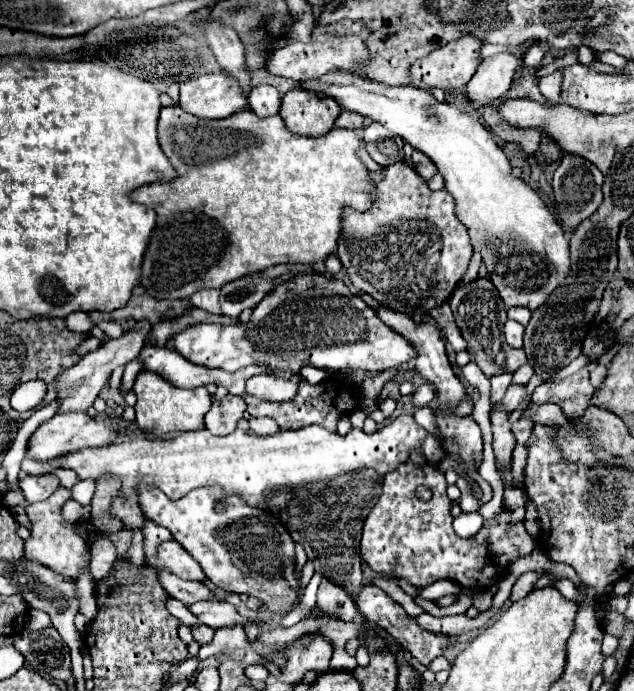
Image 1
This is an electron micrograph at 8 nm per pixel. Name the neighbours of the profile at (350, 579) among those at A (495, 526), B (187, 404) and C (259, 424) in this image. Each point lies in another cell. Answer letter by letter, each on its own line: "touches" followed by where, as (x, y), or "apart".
A: touches (375, 504)
B: touches (189, 430)
C: touches (263, 435)

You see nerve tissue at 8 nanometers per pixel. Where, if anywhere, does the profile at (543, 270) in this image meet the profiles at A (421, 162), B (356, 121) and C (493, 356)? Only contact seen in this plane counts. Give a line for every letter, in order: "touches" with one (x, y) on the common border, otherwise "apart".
A: touches (427, 157)
B: touches (356, 112)
C: touches (497, 292)

